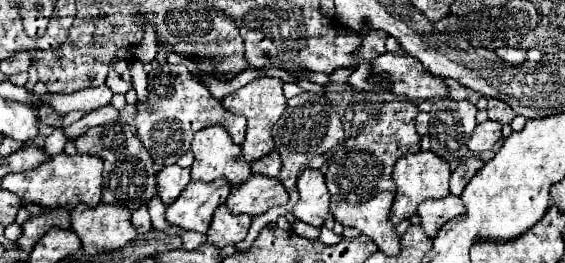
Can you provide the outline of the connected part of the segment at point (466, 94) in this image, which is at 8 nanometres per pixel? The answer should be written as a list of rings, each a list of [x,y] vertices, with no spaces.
[[[447,78],[447,80],[443,80],[443,82],[451,88],[451,96],[447,96],[447,98],[451,98],[451,100],[469,100],[469,102],[477,104],[477,100],[481,98],[481,94],[479,94],[479,92],[475,92],[475,90],[471,90],[471,88],[461,86],[457,80]]]

